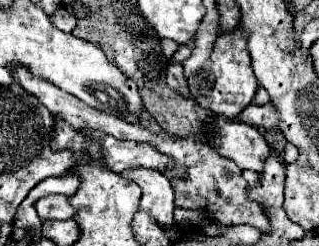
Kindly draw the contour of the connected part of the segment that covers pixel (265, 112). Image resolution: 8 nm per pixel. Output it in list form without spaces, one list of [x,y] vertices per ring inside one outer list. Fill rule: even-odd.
[[[251,103],[237,119],[243,123],[249,123],[253,127],[263,127],[263,129],[273,129],[279,125],[275,107],[271,103],[263,105],[263,107],[257,107],[255,103]]]

